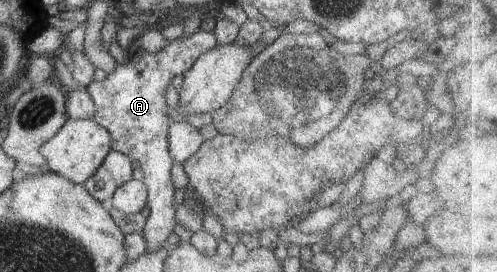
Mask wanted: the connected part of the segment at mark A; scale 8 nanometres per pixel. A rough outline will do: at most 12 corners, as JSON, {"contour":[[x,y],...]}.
{"contour":[[212,30],[118,64],[86,92],[112,151],[145,174],[145,252],[177,225],[166,92]]}

